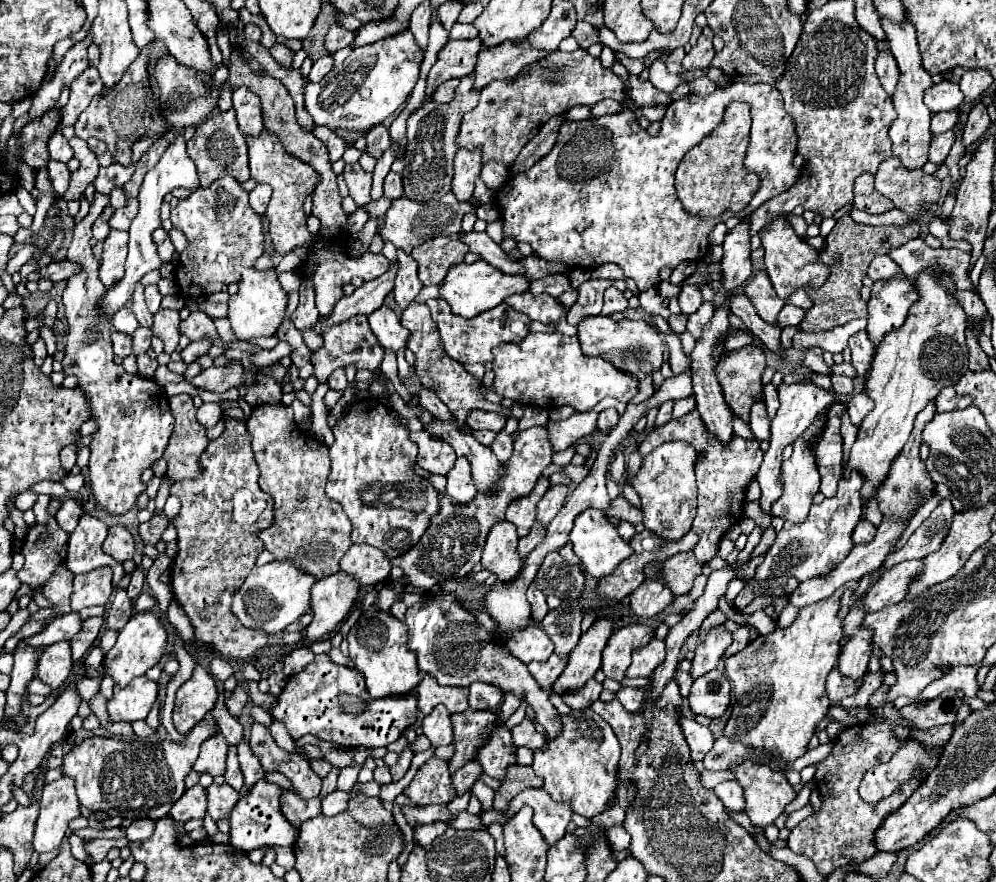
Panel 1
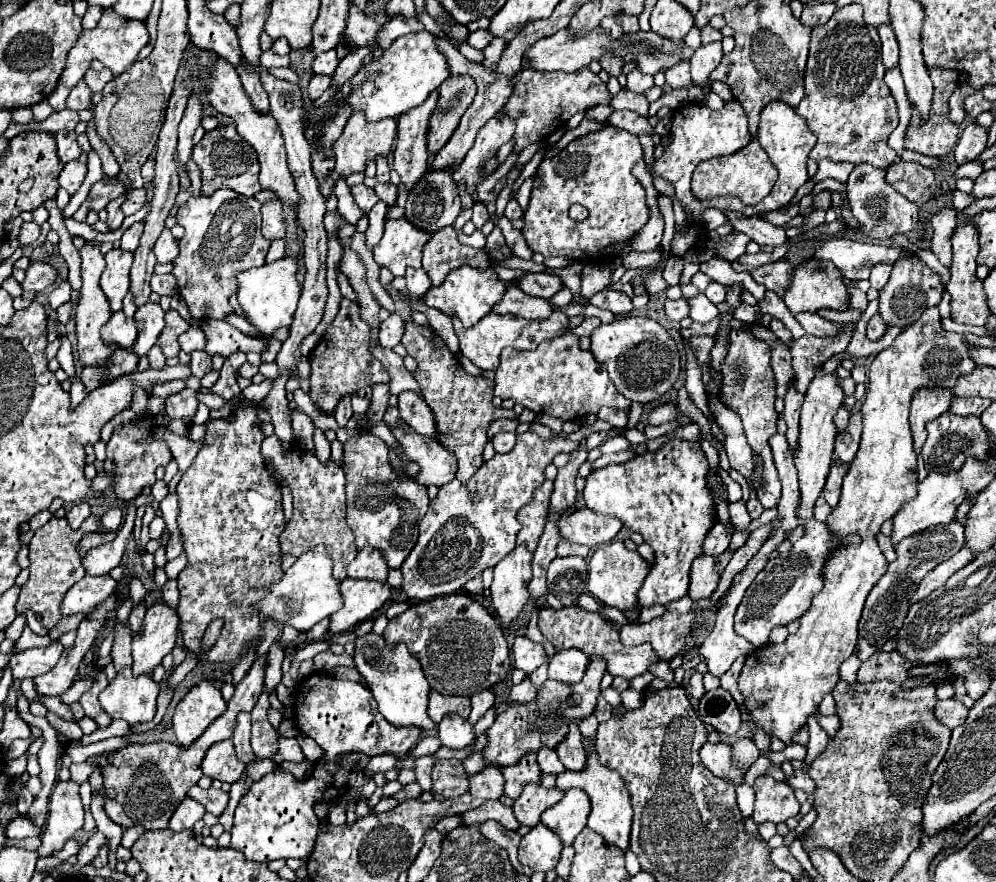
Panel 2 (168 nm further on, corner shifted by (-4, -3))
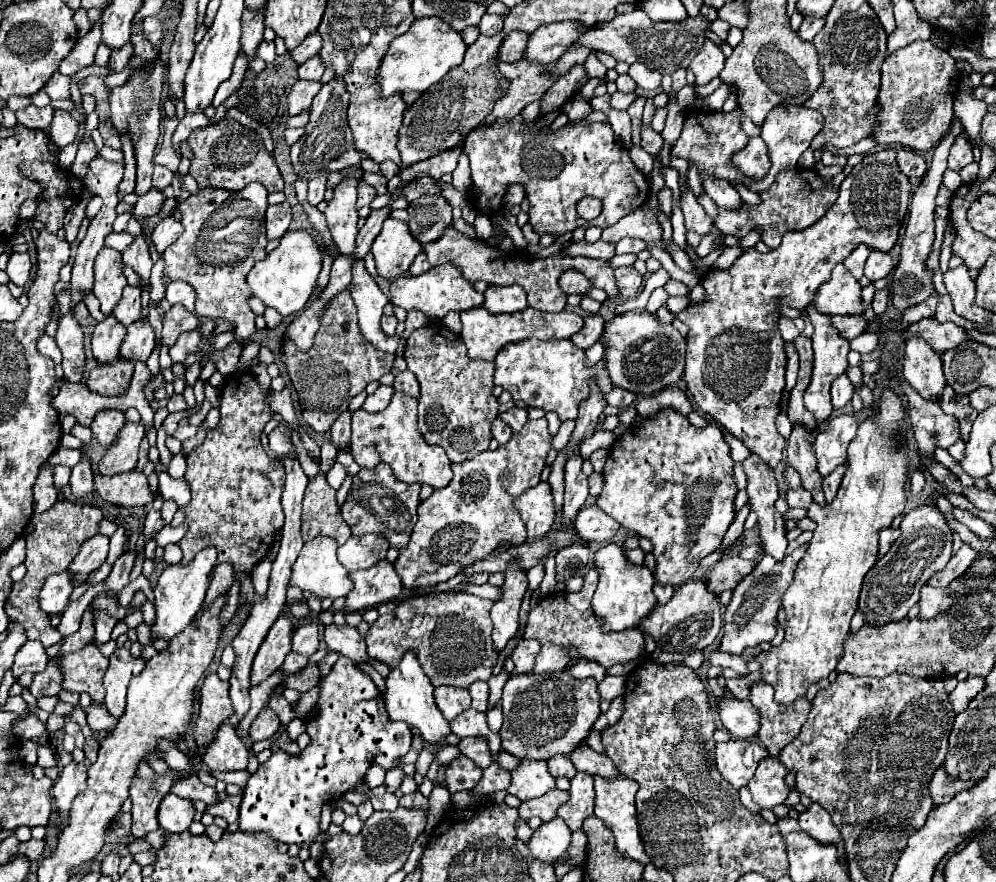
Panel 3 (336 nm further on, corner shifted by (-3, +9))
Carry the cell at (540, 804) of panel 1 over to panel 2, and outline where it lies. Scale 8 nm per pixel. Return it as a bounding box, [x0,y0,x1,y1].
[541,789,591,845]

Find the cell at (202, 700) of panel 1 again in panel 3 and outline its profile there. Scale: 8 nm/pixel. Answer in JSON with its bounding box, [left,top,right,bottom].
[194,675,232,747]

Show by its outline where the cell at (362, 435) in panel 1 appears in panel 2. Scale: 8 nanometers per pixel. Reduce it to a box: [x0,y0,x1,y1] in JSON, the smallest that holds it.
[343,431,429,567]

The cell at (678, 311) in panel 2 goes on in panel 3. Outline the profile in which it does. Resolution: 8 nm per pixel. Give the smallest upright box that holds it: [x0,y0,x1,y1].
[646,289,668,313]

